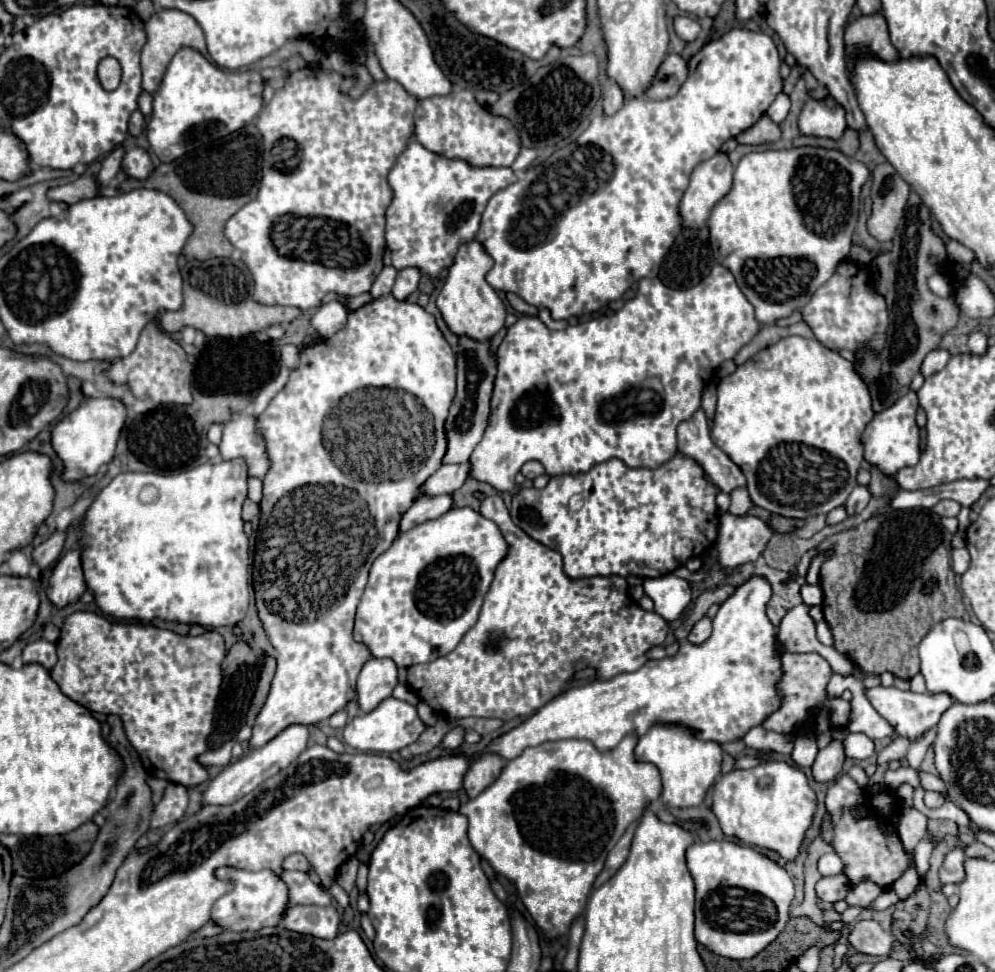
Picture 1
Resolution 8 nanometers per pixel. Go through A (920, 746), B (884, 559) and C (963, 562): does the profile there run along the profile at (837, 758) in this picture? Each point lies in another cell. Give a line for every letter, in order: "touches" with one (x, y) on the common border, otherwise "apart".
A: apart
B: apart
C: apart

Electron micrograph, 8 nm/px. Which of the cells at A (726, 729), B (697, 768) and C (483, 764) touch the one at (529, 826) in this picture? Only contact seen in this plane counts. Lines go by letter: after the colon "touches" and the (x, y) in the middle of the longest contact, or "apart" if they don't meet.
A: touches (575, 738)
B: touches (649, 763)
C: touches (492, 783)

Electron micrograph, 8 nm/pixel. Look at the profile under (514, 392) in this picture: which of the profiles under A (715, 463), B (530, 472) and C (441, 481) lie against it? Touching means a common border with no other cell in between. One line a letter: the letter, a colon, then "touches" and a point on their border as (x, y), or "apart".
A: touches (679, 424)
B: touches (530, 461)
C: touches (468, 469)

